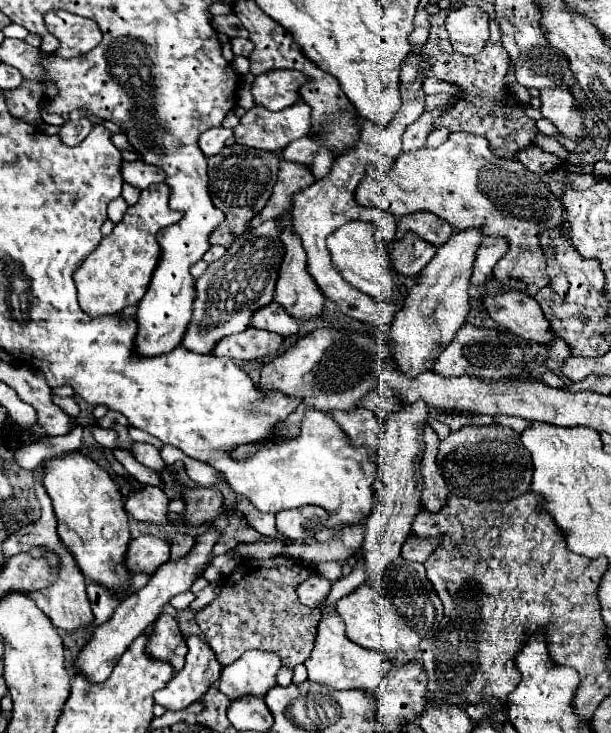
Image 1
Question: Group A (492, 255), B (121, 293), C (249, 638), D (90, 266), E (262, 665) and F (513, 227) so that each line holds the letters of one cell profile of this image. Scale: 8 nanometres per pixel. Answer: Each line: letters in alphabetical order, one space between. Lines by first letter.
A
B D
C
E
F

